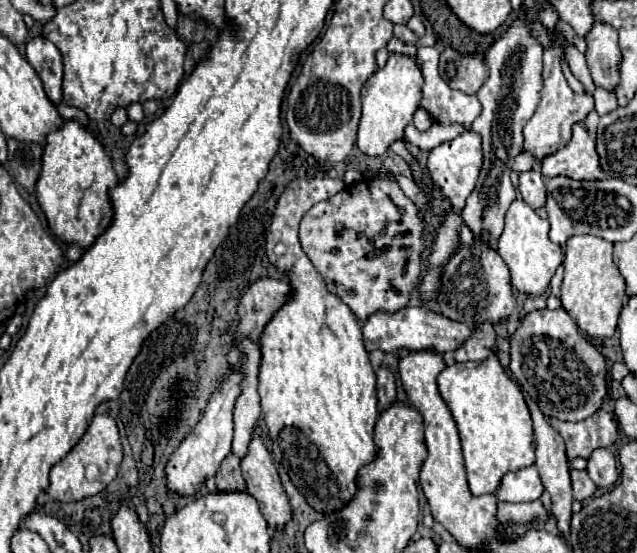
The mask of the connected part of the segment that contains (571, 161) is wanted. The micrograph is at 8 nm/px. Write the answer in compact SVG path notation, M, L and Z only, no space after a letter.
M576 123L572 127L570 143L564 149L556 151L556 155L544 159L540 171L544 177L566 175L570 179L588 179L588 181L606 179L606 173L600 165L600 157L596 153L596 141L588 135L584 123Z

